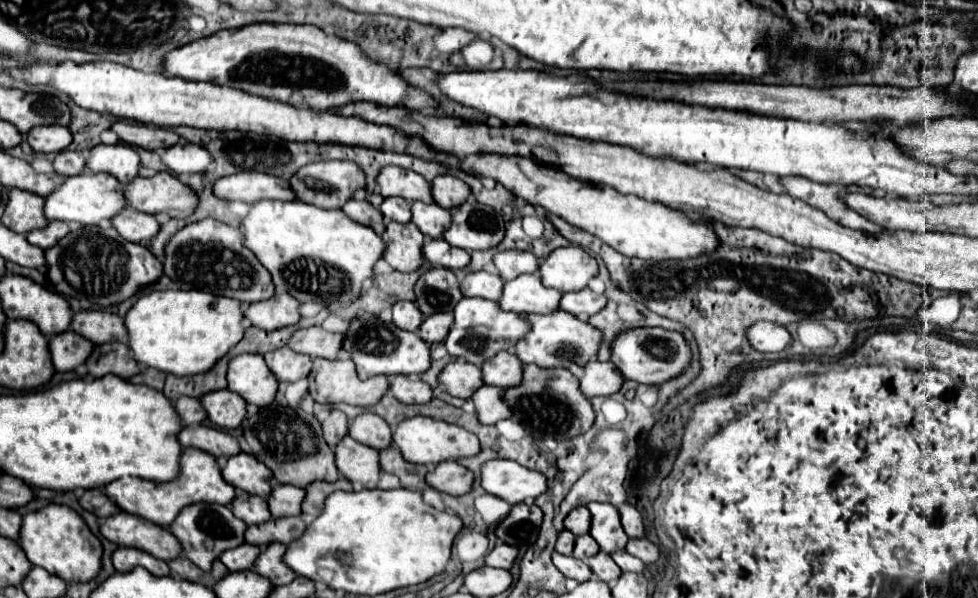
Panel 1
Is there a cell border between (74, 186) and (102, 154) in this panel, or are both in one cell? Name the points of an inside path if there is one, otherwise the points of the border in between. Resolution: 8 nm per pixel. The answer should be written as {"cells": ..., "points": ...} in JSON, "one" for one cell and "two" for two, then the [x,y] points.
{"cells":"two","points":[[86,170],[91,170],[95,173],[103,172],[108,173],[109,175],[114,175],[122,184],[125,185]]}

